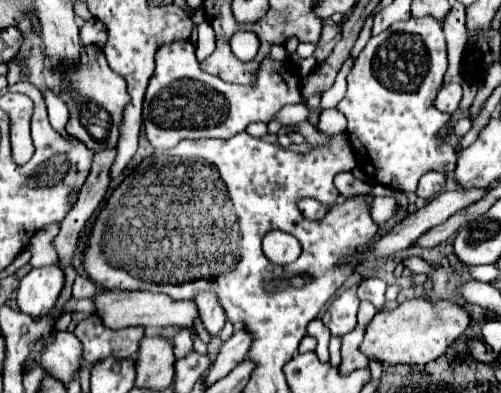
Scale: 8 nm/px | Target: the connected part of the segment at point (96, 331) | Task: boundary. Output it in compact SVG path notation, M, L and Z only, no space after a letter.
M90 315L80 321L74 335L84 345L84 361L86 365L94 365L104 357L134 357L144 337L144 327L124 327L118 331L108 329L100 323L100 315Z

